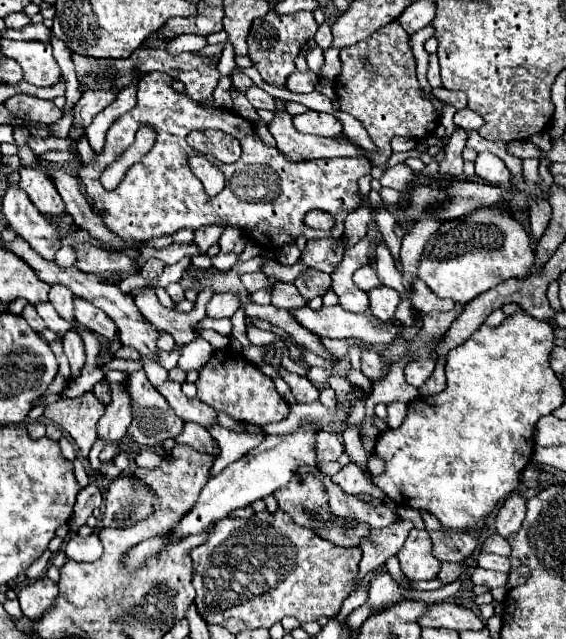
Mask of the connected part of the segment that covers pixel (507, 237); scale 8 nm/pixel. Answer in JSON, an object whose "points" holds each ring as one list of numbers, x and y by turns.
{"points":[[481,209,461,221,449,221,431,235,419,261,419,277,437,297,457,301,471,301,491,287,517,277,529,275,535,259,529,233,507,211]]}

